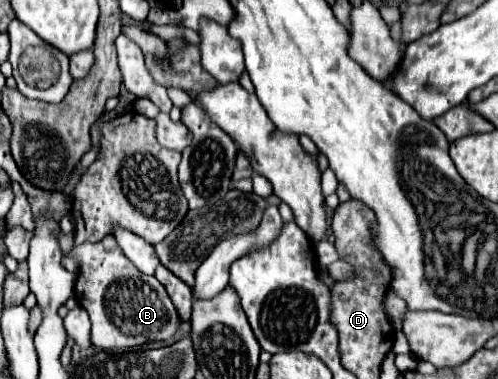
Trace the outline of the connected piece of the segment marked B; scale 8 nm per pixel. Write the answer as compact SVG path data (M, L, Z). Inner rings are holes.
M115 237L73 245L71 257L79 259L79 291L75 291L75 299L91 317L91 345L95 349L135 347L147 341L165 341L175 335L181 319L165 287L153 275L145 275L131 265Z

